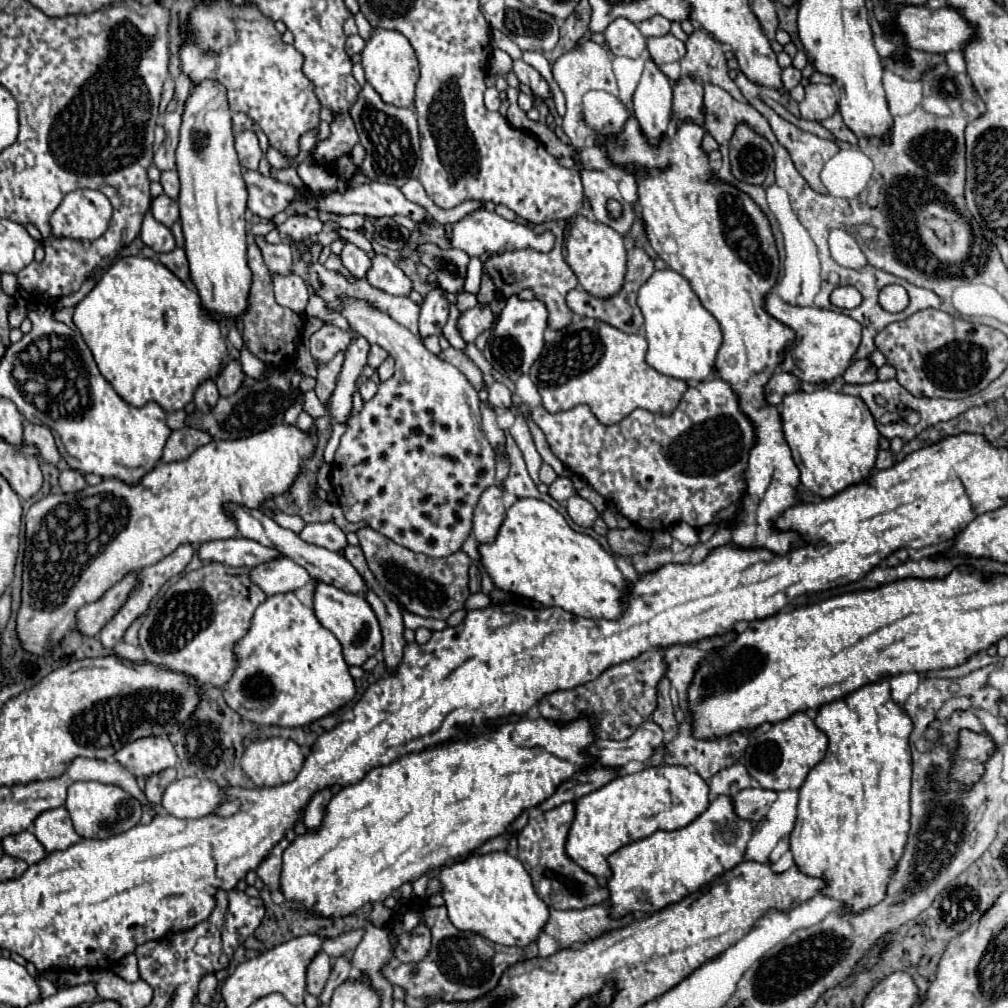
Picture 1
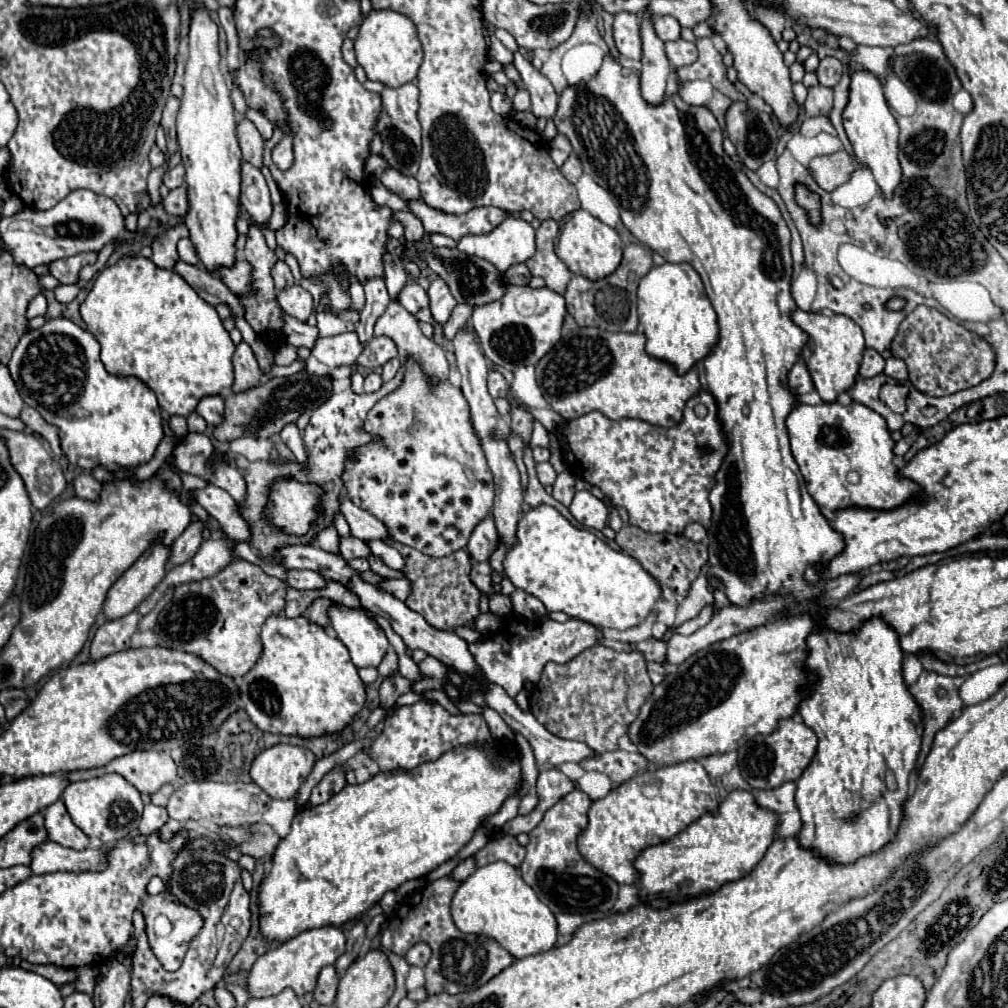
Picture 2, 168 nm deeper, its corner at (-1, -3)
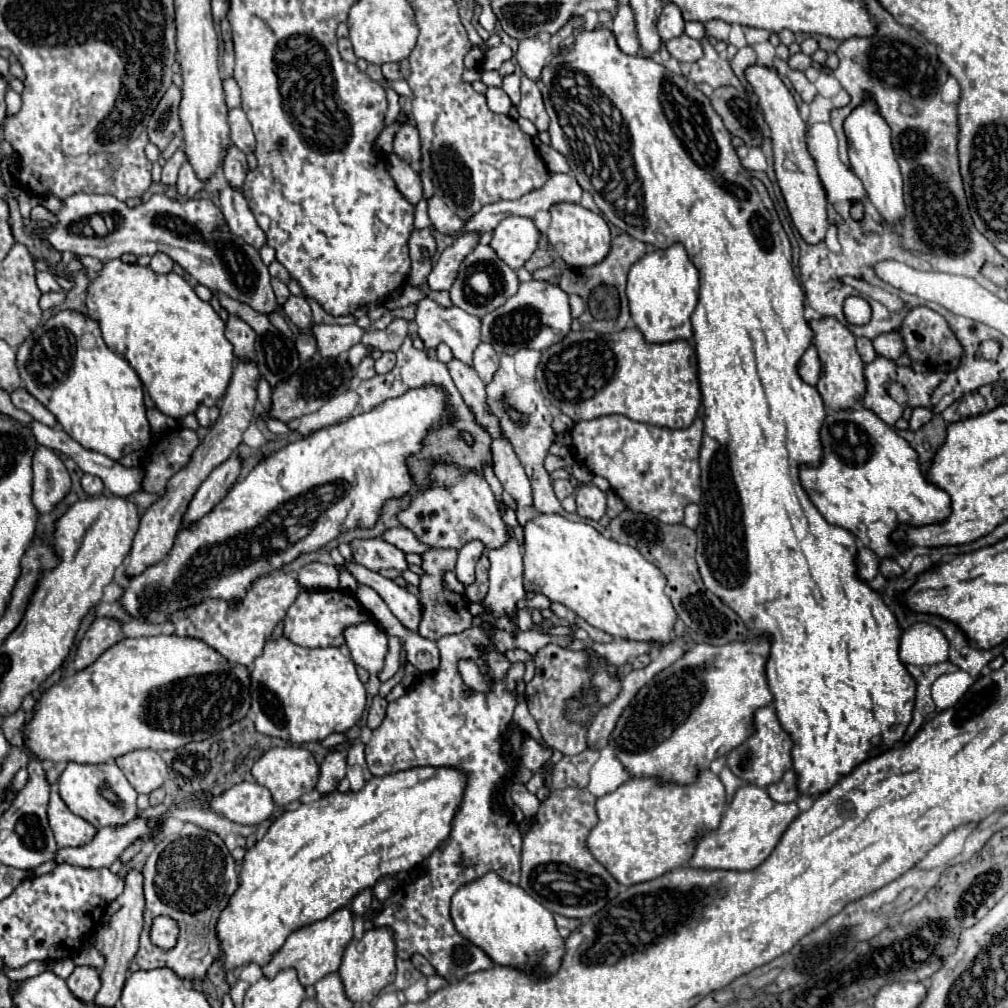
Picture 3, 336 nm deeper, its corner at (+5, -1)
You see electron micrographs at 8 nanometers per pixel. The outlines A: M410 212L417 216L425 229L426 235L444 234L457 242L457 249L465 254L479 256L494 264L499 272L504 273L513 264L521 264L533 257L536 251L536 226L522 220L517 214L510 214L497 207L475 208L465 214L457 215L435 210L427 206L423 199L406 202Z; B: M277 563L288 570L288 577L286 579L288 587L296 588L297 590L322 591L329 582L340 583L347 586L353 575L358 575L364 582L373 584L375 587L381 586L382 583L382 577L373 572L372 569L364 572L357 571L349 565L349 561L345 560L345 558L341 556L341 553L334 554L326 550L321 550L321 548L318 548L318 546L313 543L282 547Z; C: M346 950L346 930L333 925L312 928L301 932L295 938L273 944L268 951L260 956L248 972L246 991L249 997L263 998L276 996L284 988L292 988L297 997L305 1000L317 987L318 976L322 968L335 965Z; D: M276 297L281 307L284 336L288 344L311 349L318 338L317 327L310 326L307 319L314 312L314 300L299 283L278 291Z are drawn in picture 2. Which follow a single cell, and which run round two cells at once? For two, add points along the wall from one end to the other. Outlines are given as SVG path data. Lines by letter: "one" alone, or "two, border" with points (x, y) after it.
A: two, border (510, 214), (487, 233), (468, 233), (458, 243)
B: two, border (288, 571), (292, 568), (307, 568), (319, 571), (329, 581)
C: one
D: two, border (282, 312), (284, 311), (305, 322)

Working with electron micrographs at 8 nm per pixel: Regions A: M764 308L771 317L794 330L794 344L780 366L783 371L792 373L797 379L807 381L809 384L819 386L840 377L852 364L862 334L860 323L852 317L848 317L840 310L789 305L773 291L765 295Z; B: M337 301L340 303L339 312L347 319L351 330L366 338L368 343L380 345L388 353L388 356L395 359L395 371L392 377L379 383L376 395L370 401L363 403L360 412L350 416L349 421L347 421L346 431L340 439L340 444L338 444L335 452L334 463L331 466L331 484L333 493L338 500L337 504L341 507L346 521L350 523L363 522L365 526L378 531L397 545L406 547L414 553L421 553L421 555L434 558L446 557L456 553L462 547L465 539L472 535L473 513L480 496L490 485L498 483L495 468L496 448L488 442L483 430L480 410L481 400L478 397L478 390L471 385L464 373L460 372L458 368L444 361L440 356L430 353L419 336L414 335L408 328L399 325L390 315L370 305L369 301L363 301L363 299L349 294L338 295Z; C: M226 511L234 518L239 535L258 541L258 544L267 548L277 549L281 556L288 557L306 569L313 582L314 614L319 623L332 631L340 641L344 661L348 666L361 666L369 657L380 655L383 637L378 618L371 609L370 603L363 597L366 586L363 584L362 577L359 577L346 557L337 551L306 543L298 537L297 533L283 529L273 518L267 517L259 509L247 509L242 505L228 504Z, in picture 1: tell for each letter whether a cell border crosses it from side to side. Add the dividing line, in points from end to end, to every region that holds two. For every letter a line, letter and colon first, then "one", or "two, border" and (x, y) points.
A: one
B: one
C: two, border (312, 581), (315, 579), (323, 580), (348, 592), (356, 592), (362, 595)

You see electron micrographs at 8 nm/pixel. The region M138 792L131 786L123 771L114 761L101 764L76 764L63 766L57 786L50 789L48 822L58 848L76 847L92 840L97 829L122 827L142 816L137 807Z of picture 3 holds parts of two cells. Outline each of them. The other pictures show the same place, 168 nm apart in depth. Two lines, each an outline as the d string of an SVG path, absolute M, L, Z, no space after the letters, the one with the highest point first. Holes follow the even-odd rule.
M114 761L101 764L69 762L63 766L57 789L67 808L97 829L126 826L126 823L142 816L136 803L138 792L131 786Z
M57 786L50 789L47 815L58 848L84 845L97 833L95 826L67 808L58 794Z

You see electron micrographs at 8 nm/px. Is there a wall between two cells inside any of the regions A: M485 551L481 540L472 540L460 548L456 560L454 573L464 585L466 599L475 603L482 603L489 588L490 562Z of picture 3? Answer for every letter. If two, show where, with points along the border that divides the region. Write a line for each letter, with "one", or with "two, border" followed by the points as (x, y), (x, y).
A: two, border (484, 551), (476, 561), (474, 579), (464, 586)

